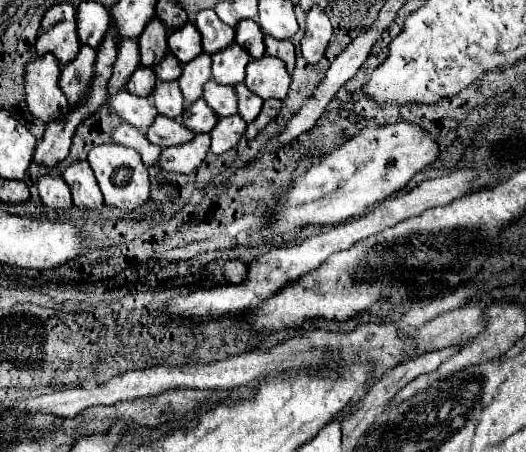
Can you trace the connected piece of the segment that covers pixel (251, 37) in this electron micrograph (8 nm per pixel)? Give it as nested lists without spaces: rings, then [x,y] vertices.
[[[240,20],[240,24],[236,26],[236,44],[246,48],[252,58],[260,58],[264,54],[262,38],[264,34],[254,20]]]

